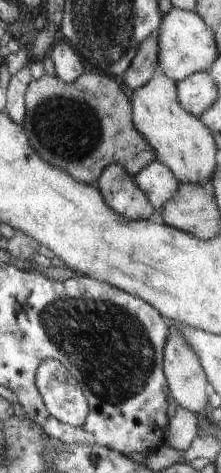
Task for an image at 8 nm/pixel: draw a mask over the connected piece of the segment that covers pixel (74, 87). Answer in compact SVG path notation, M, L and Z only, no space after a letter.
M88 68L76 82L68 83L58 74L46 74L40 80L31 82L27 92L28 114L24 126L32 146L48 162L62 166L72 177L86 184L97 183L103 171L112 164L122 164L135 177L143 168L157 160L155 149L138 129L134 130L134 126L130 126L130 102L120 86L112 78L92 74L94 70Z

